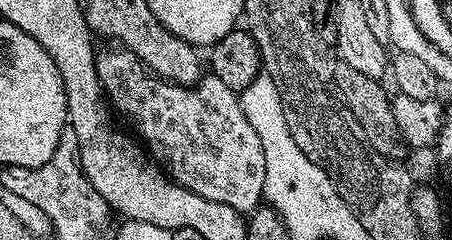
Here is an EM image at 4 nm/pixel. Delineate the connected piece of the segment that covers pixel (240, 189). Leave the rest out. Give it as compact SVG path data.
M107 47L104 51L96 52L95 66L97 67L97 75L103 84L103 92L106 100L113 106L114 112L120 118L128 117L131 125L136 129L138 140L149 150L150 156L169 174L171 180L176 181L178 185L183 185L189 191L193 191L197 195L201 195L205 199L213 199L213 203L225 203L229 207L236 209L238 213L247 215L252 211L260 208L261 202L264 200L263 188L265 187L265 150L261 148L261 139L257 139L257 131L253 131L253 126L249 124L249 119L245 119L245 111L239 102L239 93L234 89L225 87L225 83L221 83L221 79L217 79L214 75L204 75L199 78L196 85L175 85L172 81L165 81L162 77L155 76L154 73L148 71L138 59L127 49L122 47Z

